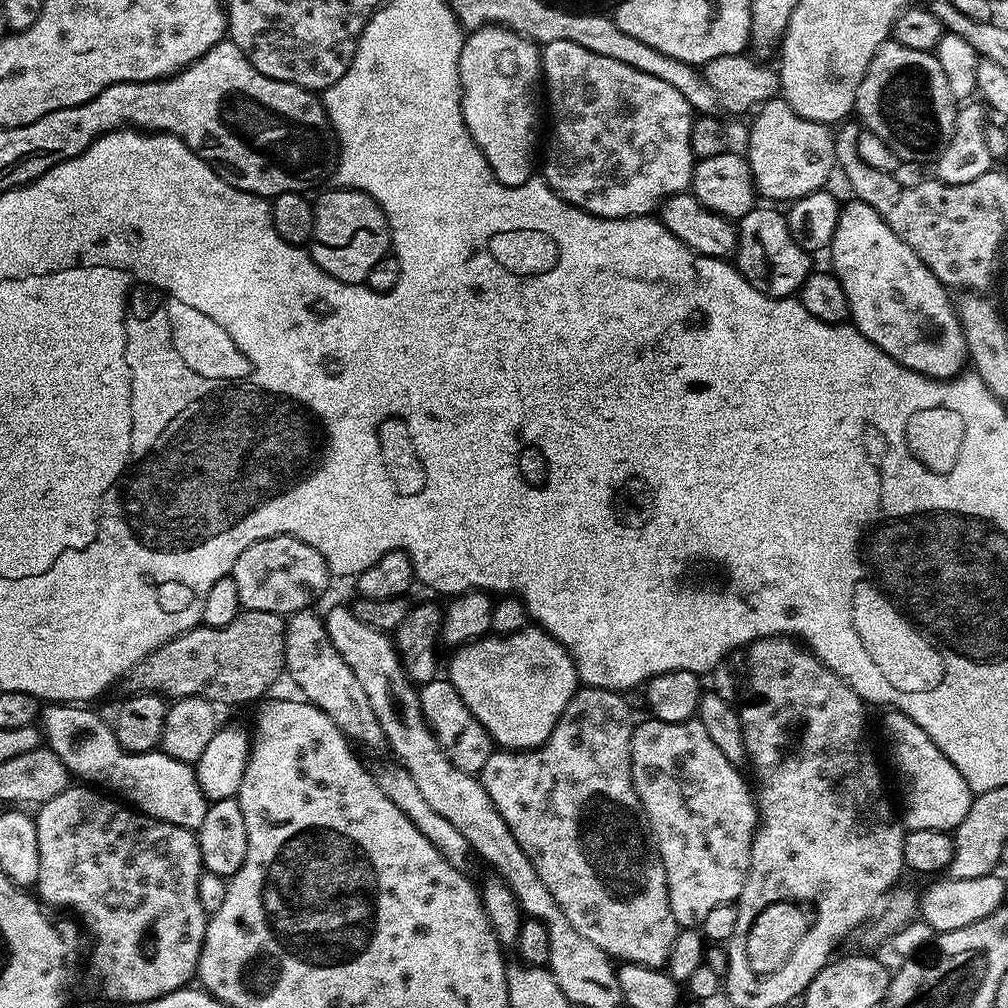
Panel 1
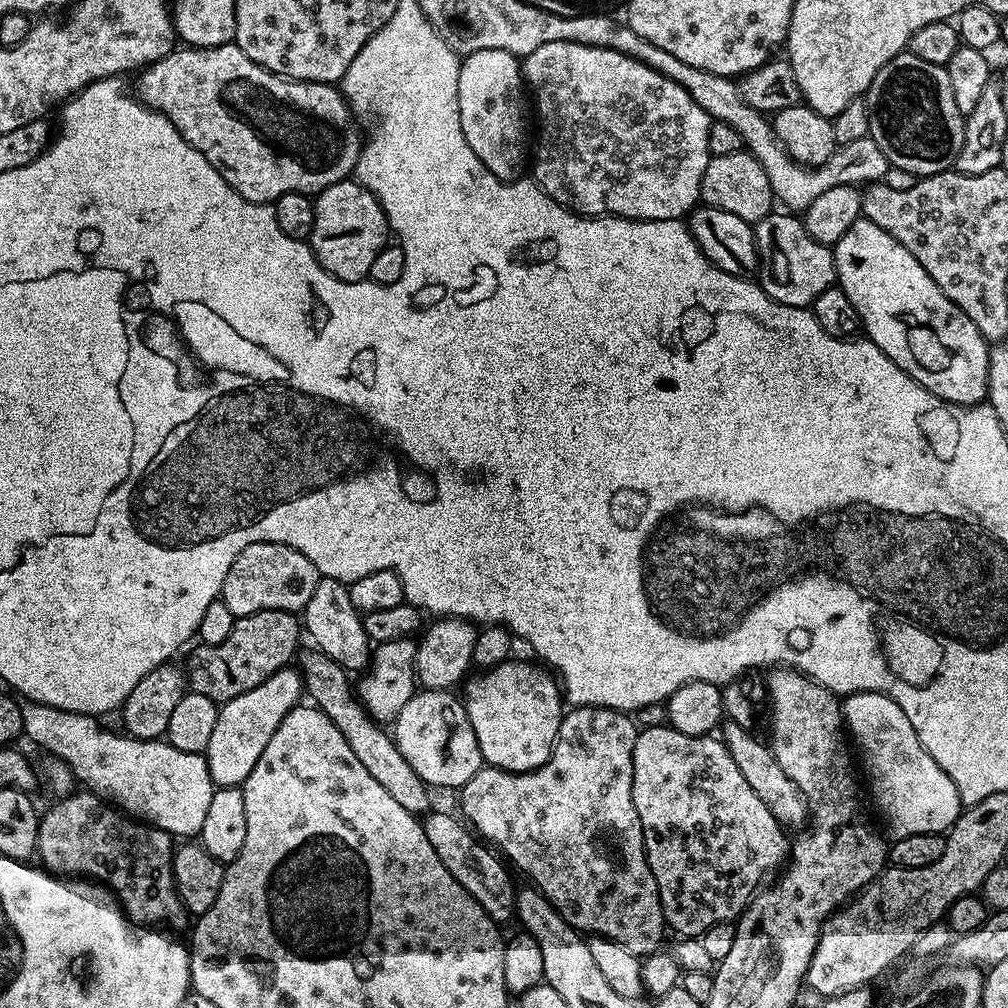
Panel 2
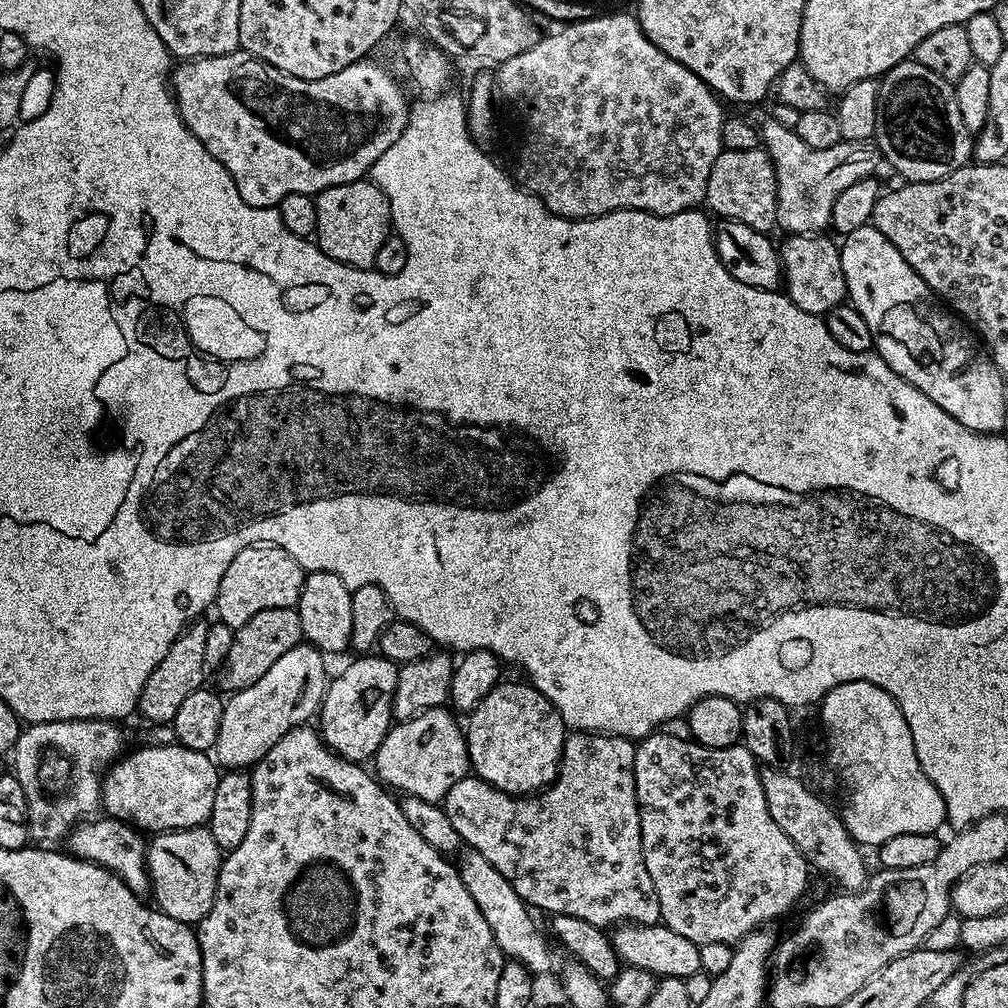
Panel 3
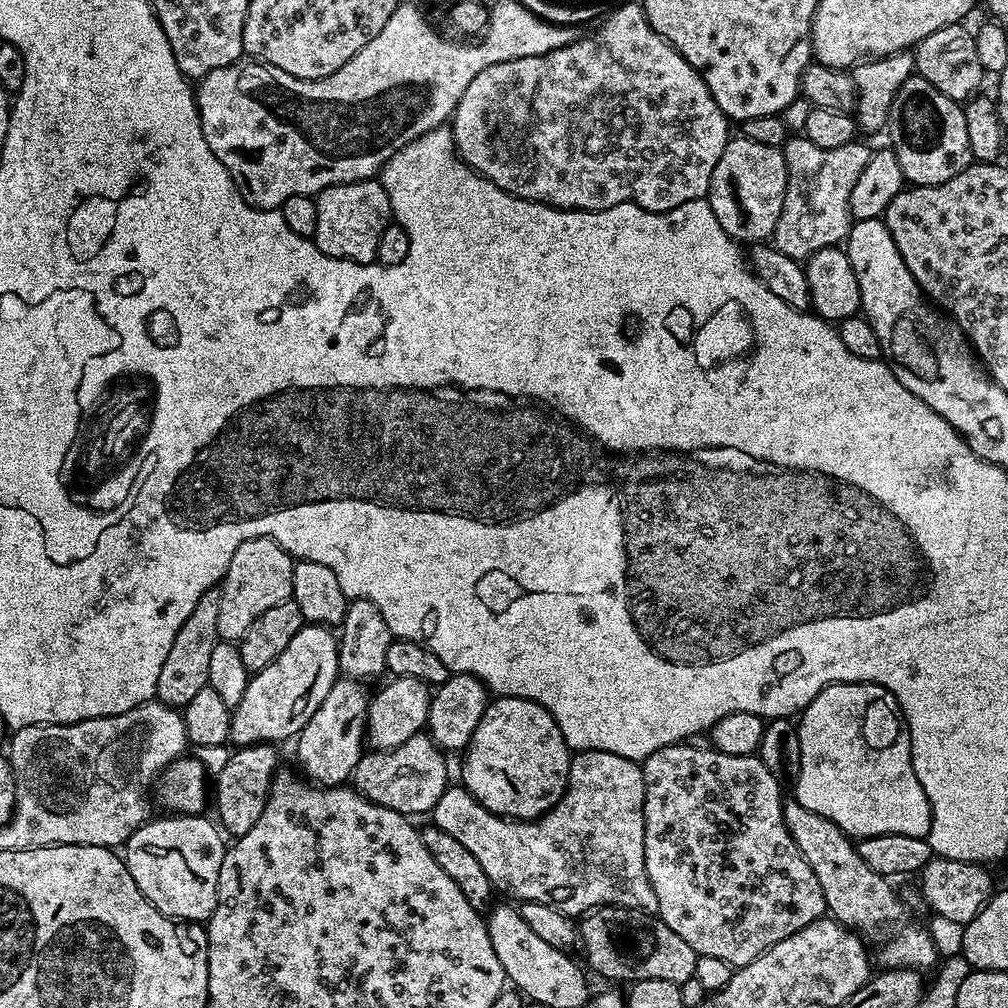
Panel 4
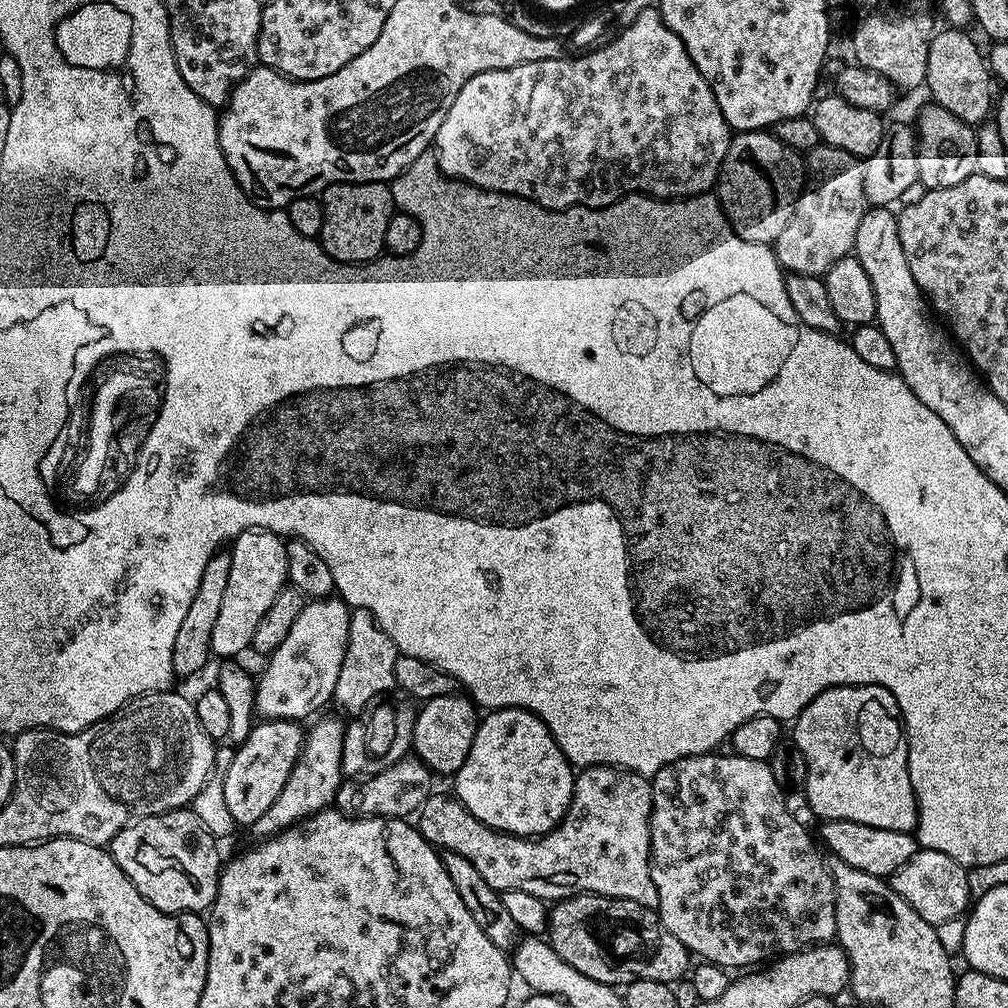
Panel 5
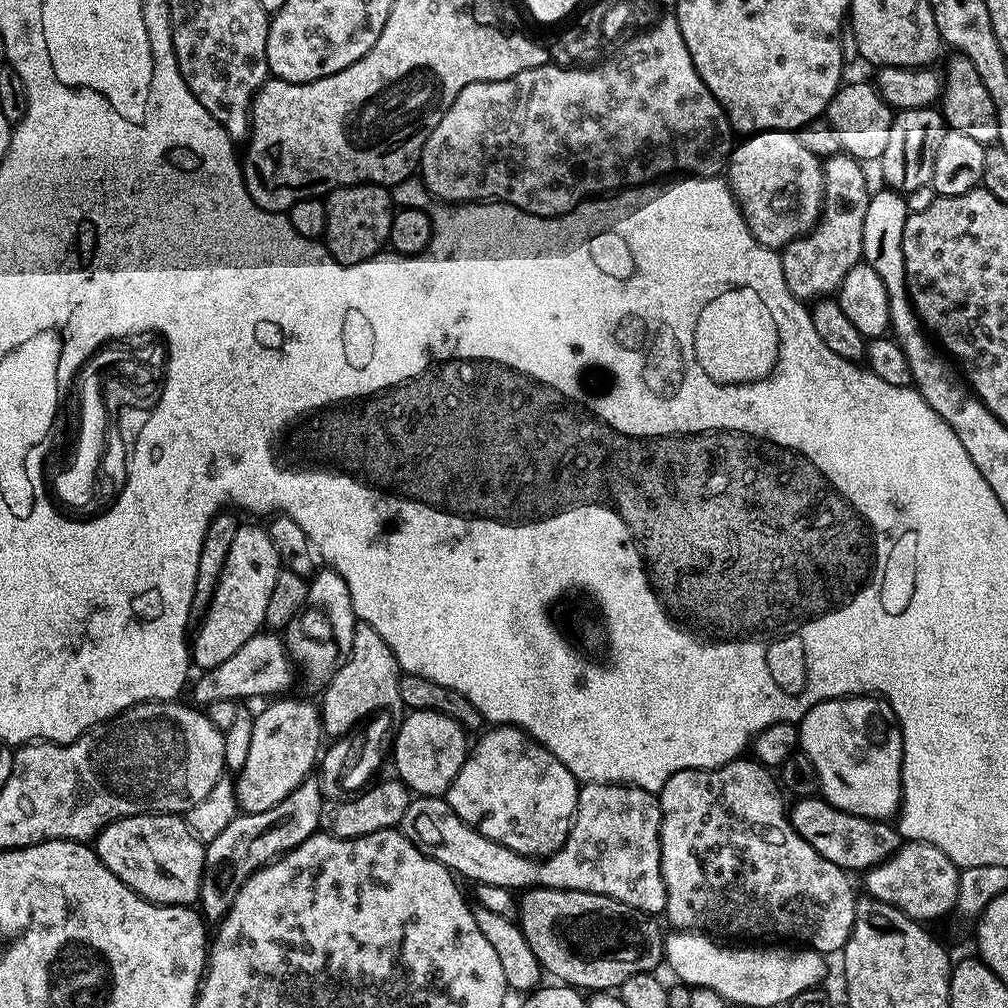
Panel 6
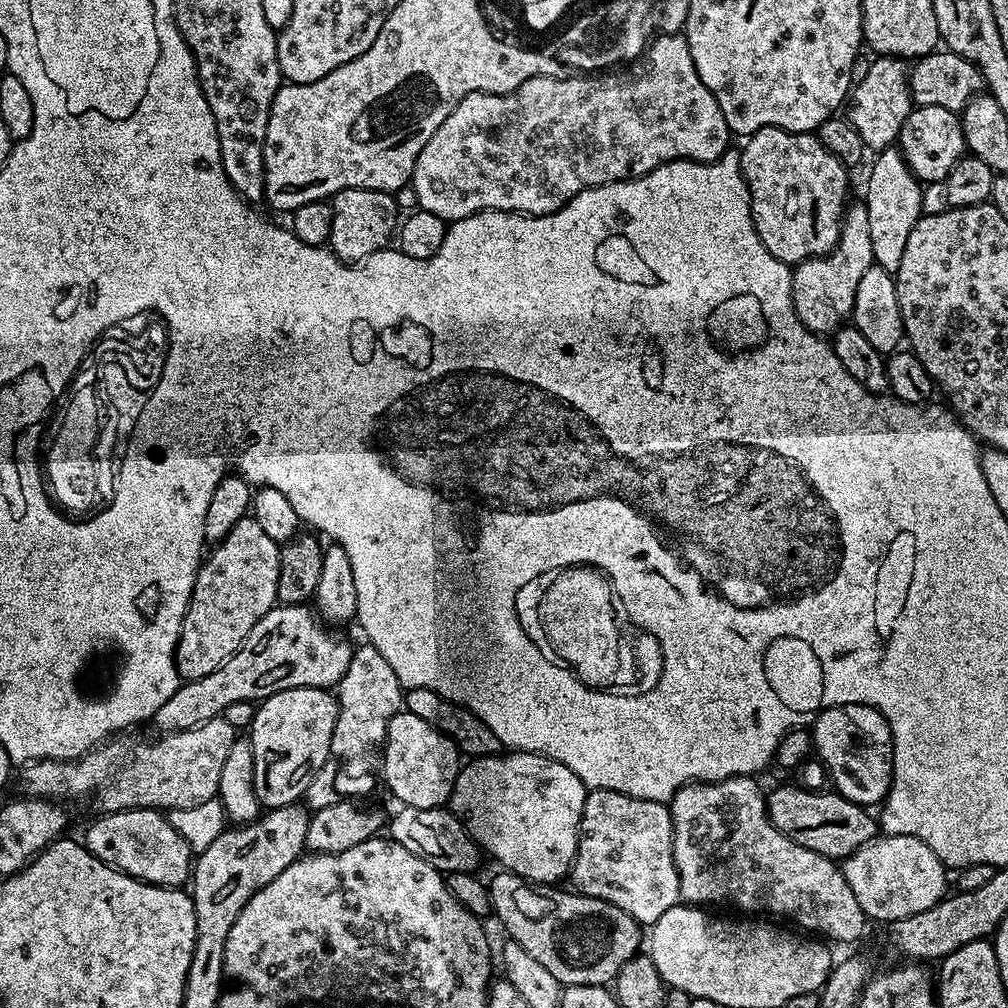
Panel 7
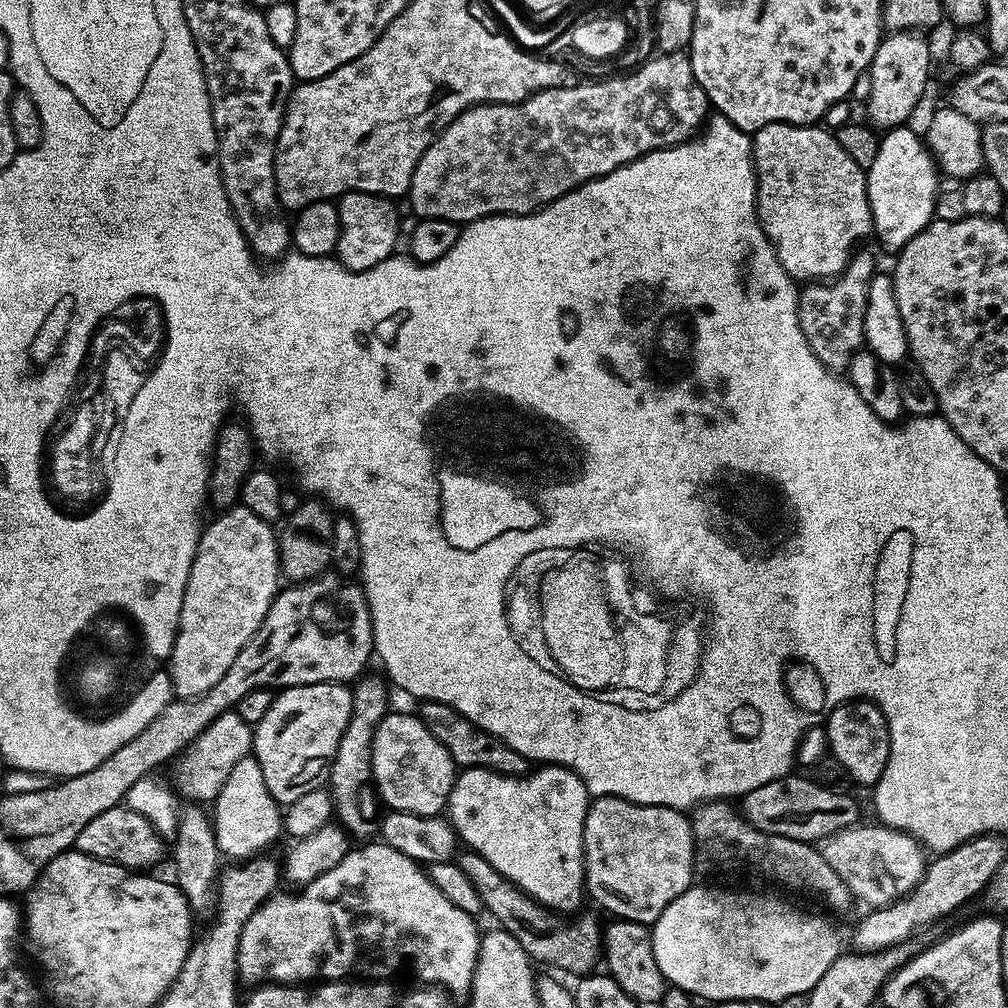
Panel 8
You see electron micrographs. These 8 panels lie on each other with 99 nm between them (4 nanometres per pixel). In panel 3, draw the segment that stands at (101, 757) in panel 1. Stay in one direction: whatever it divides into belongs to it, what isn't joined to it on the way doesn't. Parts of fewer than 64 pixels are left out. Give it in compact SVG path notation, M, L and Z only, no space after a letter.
M170 742L168 746L148 746L129 751L112 765L101 783L101 807L111 819L123 820L134 828L152 834L204 826L214 806L220 770L209 753L190 750Z

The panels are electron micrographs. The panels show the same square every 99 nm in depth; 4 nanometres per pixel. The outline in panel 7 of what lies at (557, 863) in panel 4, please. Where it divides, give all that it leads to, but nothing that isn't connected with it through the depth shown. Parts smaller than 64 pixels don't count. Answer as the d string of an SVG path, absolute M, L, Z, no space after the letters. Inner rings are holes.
M614 790L589 791L580 823L580 841L570 873L571 887L577 893L613 903L630 914L641 926L651 926L666 910L681 903L678 866L674 864L674 826L671 807L663 800L643 800ZM407 806L399 809L401 812L396 817L391 817L390 828L392 824L391 839L397 840L402 846L406 846L406 850L410 850L410 854L418 854L418 858L422 858L426 862L430 862L430 866L434 866L439 872L451 874L454 872L470 872L475 873L476 867L480 864L480 856L482 857L482 849L471 834L464 829L464 823L456 816L456 813L443 808L409 808Z

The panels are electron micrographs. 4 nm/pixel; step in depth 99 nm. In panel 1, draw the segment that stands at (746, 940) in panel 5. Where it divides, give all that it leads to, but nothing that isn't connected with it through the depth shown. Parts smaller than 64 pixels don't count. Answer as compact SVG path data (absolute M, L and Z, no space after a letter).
M647 718L635 725L632 730L632 749L630 758L632 759L632 785L640 799L640 805L644 808L644 816L648 820L648 831L652 838L652 843L656 853L660 855L662 866L666 870L666 886L668 887L668 897L670 898L670 910L674 914L674 922L680 928L699 929L704 923L706 914L710 910L717 909L718 906L735 904L742 894L742 886L746 886L746 878L750 870L750 850L752 849L752 839L756 833L758 823L758 809L754 799L753 791L749 788L741 769L729 762L726 754L714 746L714 741L710 739L710 734L706 734L706 726L702 726L699 719L693 718L686 722L662 722L655 718Z

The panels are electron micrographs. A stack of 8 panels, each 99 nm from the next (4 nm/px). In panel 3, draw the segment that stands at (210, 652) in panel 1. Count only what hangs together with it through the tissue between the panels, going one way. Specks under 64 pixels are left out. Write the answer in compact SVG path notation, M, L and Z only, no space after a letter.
M295 607L262 610L247 617L241 624L244 625L235 629L236 637L234 646L230 646L230 654L226 654L224 663L218 669L219 687L228 694L240 692L246 686L254 686L254 682L258 682L258 678L262 678L262 674L266 674L266 670L270 670L270 666L282 658L282 654L294 650L305 639Z

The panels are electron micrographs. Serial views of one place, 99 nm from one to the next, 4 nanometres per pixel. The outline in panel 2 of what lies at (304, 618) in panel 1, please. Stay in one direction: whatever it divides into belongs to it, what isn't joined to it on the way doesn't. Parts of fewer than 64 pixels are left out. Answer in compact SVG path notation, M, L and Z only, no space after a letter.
M310 650L302 656L299 657L301 660L300 664L298 660L298 668L302 673L307 695L312 695L311 703L324 712L326 718L330 718L330 722L338 726L338 730L342 730L342 738L346 738L350 750L354 750L354 758L358 758L358 762L366 766L366 774L375 778L389 792L390 798L394 798L394 802L402 806L402 810L413 814L427 813L433 807L432 800L428 797L428 785L414 774L410 764L402 758L395 739L389 733L387 736L384 733L387 731L364 710L364 705L354 691L353 681L348 681L349 673L317 650Z

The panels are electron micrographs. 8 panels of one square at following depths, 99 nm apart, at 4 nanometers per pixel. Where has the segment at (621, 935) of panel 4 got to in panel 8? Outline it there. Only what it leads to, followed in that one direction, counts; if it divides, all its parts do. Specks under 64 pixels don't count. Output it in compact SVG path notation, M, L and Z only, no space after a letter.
M471 850L463 852L457 857L456 863L478 892L483 909L489 911L499 927L504 928L519 942L530 960L538 964L542 962L556 966L574 974L573 976L589 975L595 969L593 967L602 956L603 929L594 917L582 916L552 930L553 915L543 905L525 895L516 885L498 874L476 852Z

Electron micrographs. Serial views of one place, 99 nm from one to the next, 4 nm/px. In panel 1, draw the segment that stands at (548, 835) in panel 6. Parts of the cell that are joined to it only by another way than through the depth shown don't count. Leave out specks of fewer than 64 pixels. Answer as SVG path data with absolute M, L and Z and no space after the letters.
M539 626L509 636L489 634L451 653L446 679L482 722L493 745L504 750L541 748L578 687L576 664L560 643Z

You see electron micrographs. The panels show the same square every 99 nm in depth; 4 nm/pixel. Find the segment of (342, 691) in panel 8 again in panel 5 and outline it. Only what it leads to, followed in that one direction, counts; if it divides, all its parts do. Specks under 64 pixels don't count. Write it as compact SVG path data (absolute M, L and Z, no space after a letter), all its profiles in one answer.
M265 720L253 723L250 734L235 749L234 760L227 770L223 796L226 807L237 826L250 826L274 806L294 762L304 745L305 729L294 720Z

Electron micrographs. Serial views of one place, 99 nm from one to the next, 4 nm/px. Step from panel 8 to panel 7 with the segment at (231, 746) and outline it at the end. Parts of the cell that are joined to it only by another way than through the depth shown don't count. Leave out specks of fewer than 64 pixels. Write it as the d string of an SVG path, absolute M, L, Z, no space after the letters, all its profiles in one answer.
M216 716L210 722L206 722L197 728L182 730L181 732L169 732L161 735L161 740L135 740L132 734L120 734L107 742L97 744L95 748L90 749L84 756L79 756L77 760L34 760L31 764L23 769L20 776L20 784L24 787L23 795L28 798L43 798L46 800L55 800L57 802L69 802L68 800L93 800L94 803L100 804L101 813L111 813L118 811L129 811L132 808L152 808L159 810L171 810L175 808L198 807L200 804L215 797L218 793L218 778L222 778L222 766L226 762L226 754L230 754L230 746L238 738L238 729L230 726L223 716Z

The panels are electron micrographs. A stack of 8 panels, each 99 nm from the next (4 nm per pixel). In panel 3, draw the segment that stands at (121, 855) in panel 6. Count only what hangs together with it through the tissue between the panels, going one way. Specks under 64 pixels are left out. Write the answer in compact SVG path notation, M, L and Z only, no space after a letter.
M206 826L159 833L152 840L148 847L148 875L155 905L175 921L197 925L214 904L222 849Z

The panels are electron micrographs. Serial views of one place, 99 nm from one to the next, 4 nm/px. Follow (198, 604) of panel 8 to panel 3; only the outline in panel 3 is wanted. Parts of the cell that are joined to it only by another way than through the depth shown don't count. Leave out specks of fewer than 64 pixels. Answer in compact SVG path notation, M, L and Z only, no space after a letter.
M252 545L243 548L238 558L230 562L218 586L215 611L220 611L221 621L228 622L233 619L231 616L247 618L266 609L295 607L301 596L305 575L304 568L298 566L298 562L280 547Z

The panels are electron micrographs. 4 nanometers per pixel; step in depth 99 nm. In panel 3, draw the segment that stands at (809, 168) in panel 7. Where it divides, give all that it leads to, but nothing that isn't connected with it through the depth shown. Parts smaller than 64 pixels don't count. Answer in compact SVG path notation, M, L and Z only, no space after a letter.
M763 147L721 151L710 170L704 198L707 207L717 212L717 217L737 220L759 232L771 233L777 227L776 171Z

